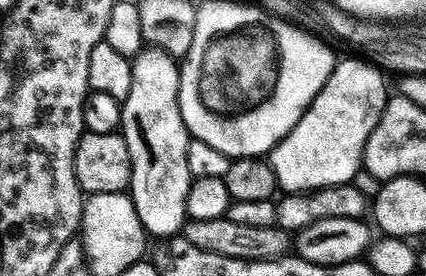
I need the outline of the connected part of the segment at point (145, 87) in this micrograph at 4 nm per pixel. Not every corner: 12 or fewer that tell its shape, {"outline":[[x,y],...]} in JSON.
{"outline":[[132,57],[121,101],[135,214],[150,237],[187,219],[181,69]]}

